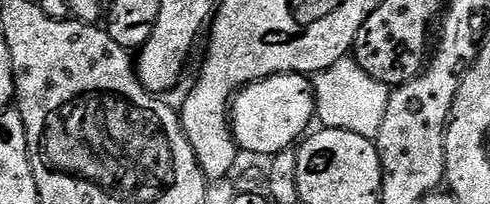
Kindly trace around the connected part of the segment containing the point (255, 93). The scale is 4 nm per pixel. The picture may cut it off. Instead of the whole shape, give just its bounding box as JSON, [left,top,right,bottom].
[229,74,317,156]

